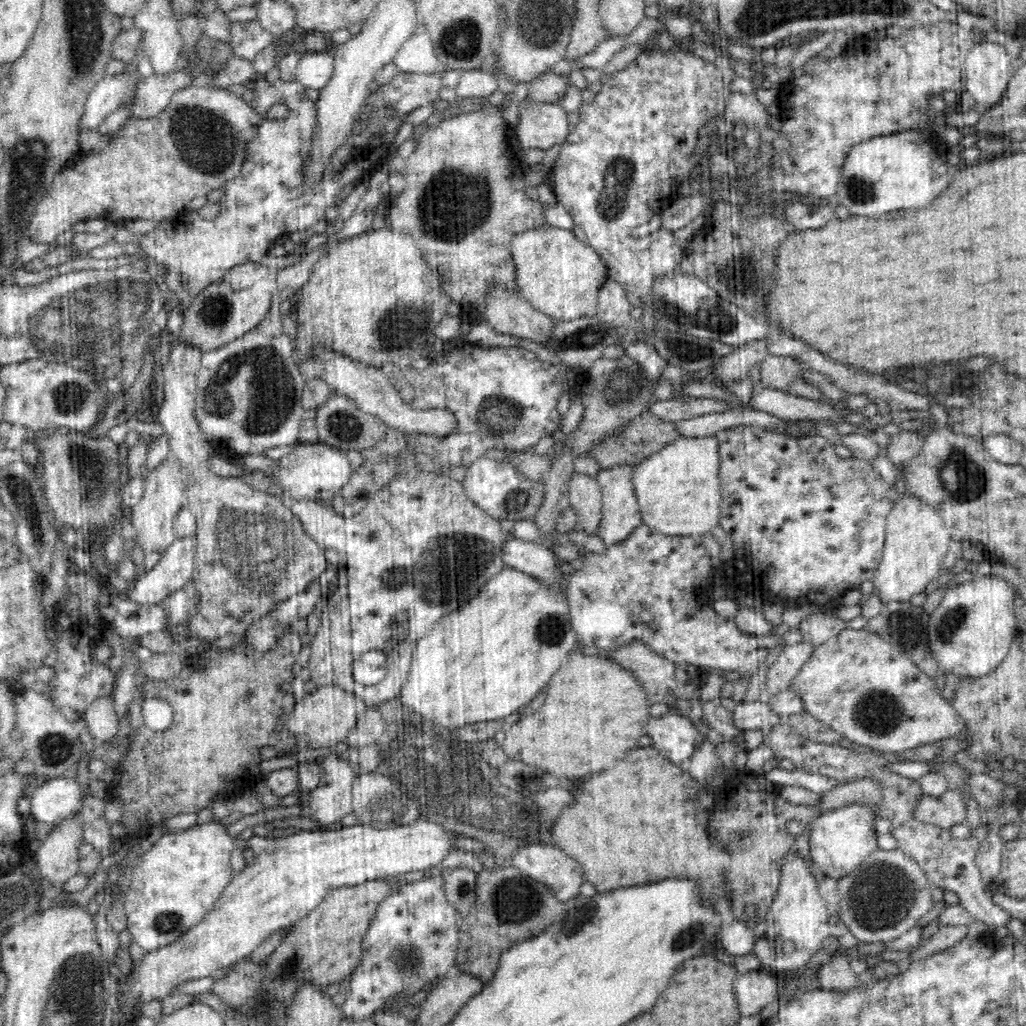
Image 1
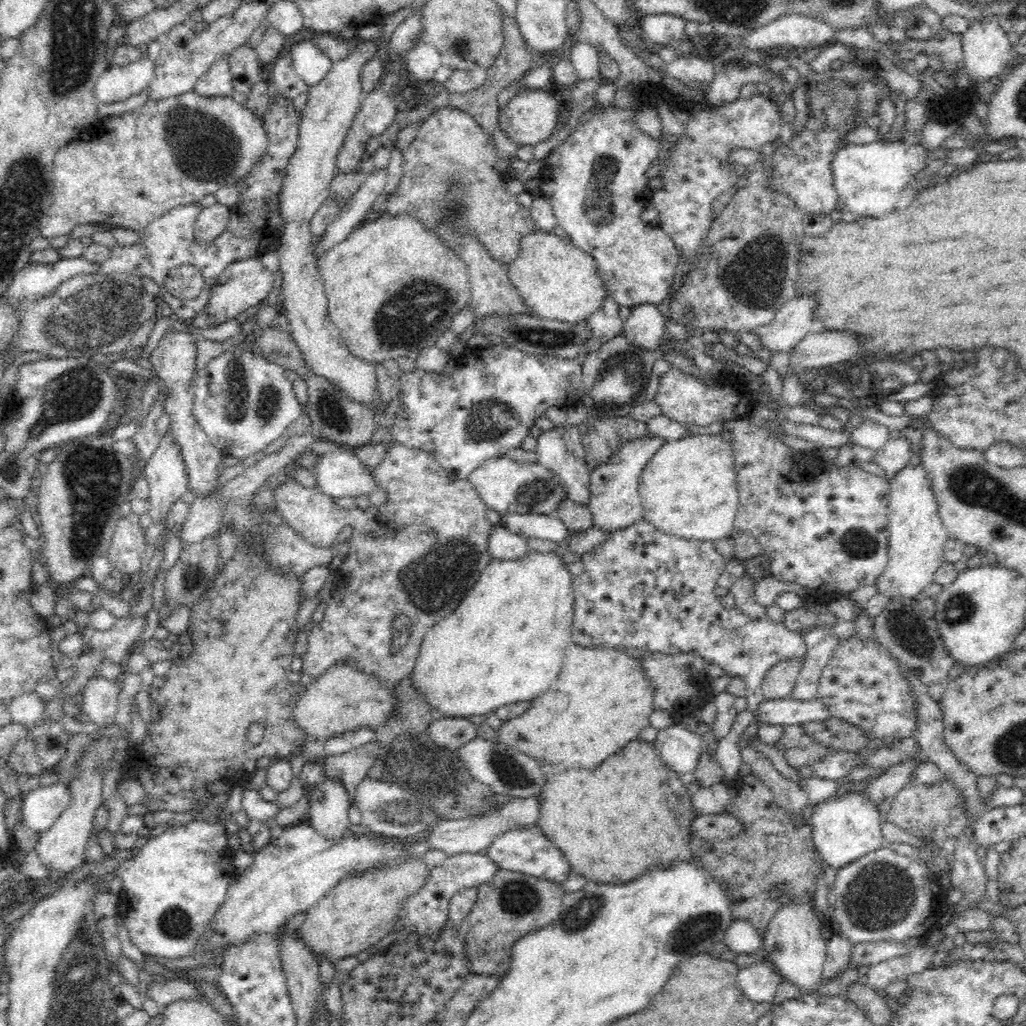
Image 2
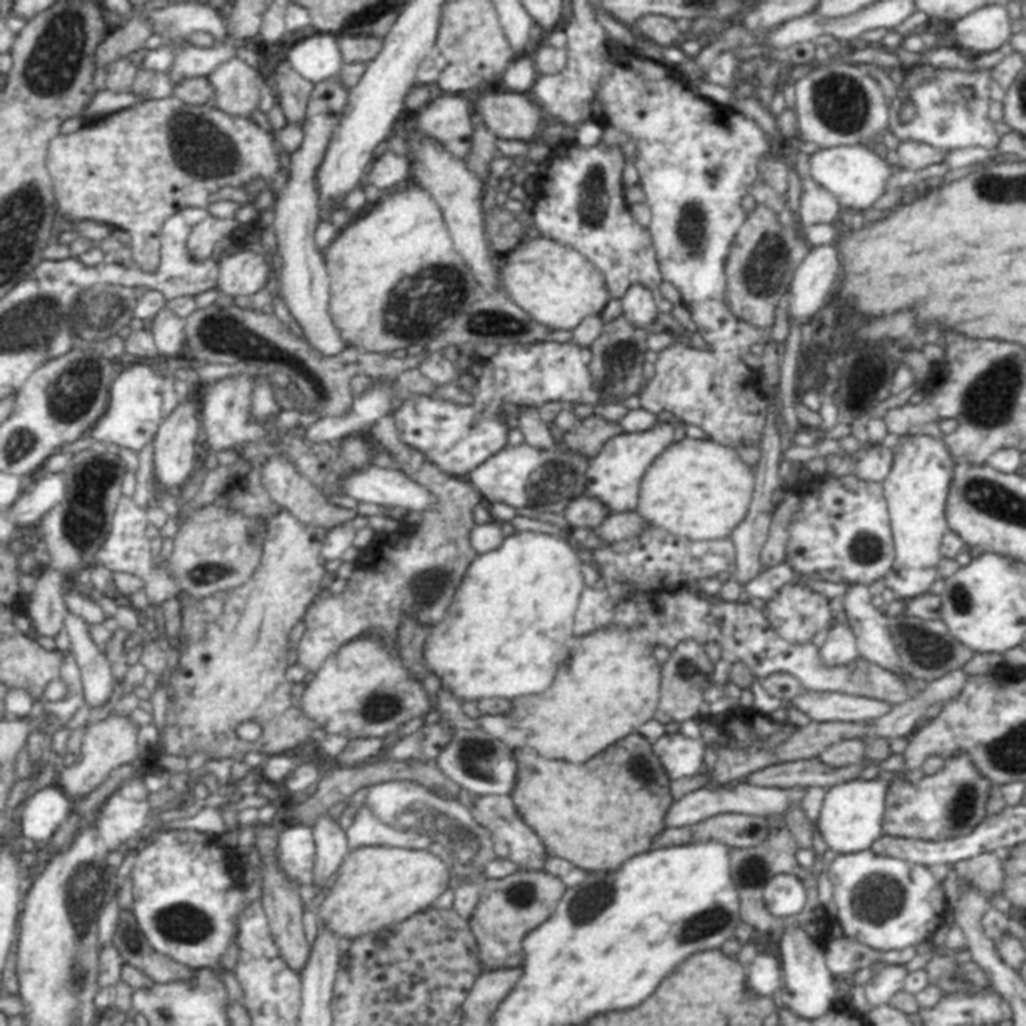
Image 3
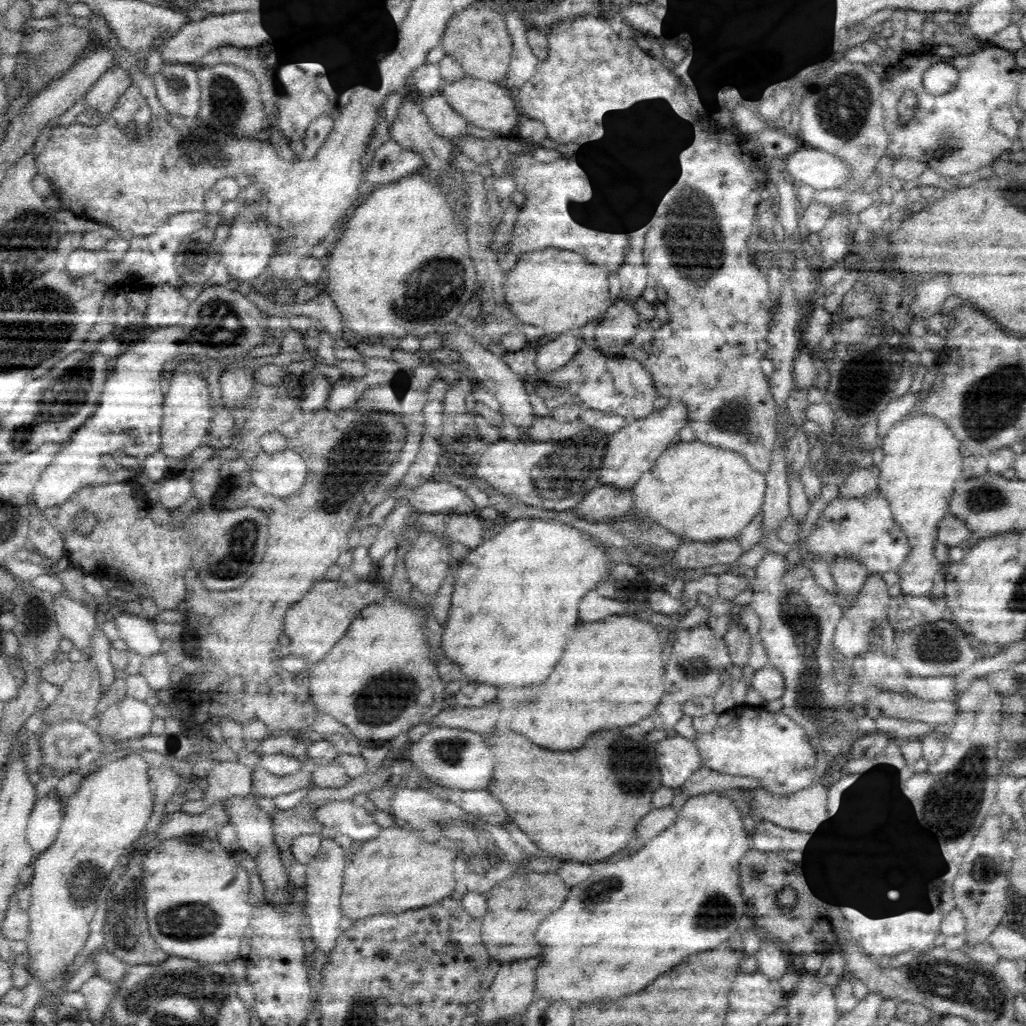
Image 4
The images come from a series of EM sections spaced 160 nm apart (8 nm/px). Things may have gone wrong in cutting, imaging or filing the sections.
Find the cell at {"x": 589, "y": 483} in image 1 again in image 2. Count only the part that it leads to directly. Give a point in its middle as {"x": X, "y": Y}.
{"x": 551, "y": 451}

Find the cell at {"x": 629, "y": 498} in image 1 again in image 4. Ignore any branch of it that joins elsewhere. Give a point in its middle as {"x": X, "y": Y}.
{"x": 632, "y": 452}

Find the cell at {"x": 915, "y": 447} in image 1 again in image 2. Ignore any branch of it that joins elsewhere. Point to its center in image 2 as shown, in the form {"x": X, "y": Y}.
{"x": 894, "y": 456}

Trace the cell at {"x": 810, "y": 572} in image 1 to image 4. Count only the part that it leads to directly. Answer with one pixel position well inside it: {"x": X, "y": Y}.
{"x": 865, "y": 529}

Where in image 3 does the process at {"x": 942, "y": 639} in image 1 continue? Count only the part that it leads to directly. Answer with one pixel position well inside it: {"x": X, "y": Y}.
{"x": 988, "y": 605}

